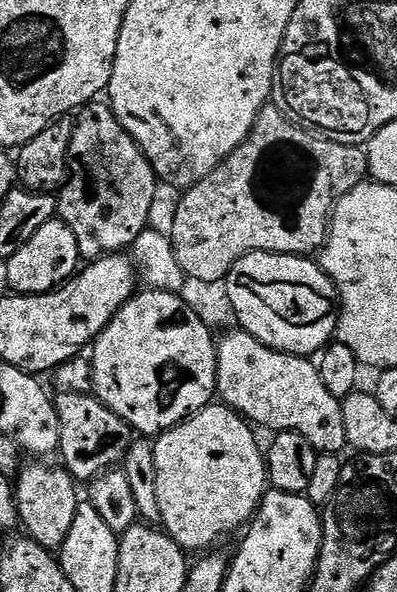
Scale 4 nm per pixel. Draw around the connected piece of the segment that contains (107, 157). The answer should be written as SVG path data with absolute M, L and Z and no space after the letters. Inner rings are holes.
M91 103L77 114L66 166L70 174L57 194L57 216L65 225L72 227L72 235L76 235L79 258L89 263L100 257L118 255L129 250L135 239L151 224L150 212L154 209L154 196L160 190L160 182L154 174L150 160L142 154L141 147L135 143L132 135L124 131L109 104Z

